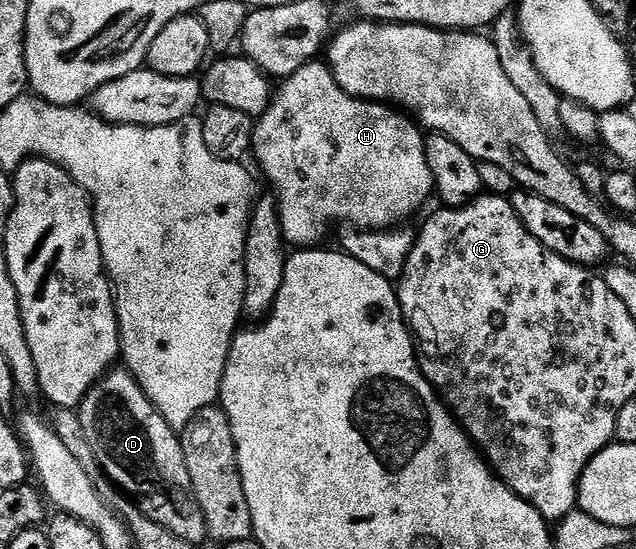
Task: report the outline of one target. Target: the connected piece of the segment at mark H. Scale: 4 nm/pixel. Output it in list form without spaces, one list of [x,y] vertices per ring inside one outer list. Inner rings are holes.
[[[321,60],[308,62],[306,66],[299,69],[291,77],[284,79],[284,82],[277,93],[274,93],[265,110],[256,124],[253,132],[253,156],[256,156],[264,174],[271,182],[279,212],[282,234],[288,245],[295,248],[309,248],[318,245],[318,242],[327,230],[329,224],[335,222],[347,222],[363,228],[387,228],[393,226],[415,213],[421,204],[434,193],[433,177],[427,166],[426,146],[422,129],[408,116],[384,103],[369,102],[362,98],[355,98],[339,88],[334,74],[329,70],[328,65]]]

